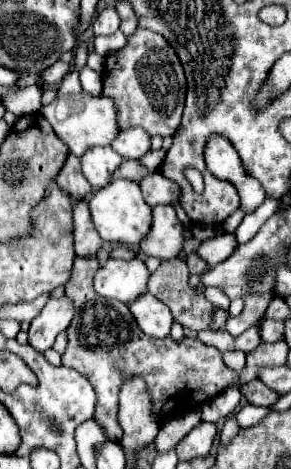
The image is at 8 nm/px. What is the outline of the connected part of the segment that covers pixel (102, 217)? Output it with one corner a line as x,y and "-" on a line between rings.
114,179
108,187
96,189
90,197
90,213
96,231
104,241
110,243
138,247
152,227
152,209
144,201
138,183
132,183
128,179

